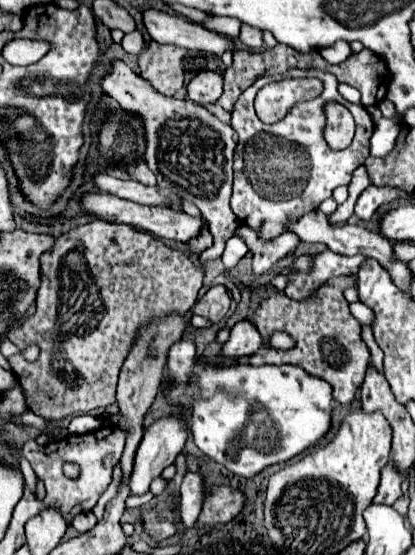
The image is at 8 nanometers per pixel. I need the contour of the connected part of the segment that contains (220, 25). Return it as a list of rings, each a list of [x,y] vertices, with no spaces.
[[[212,18],[208,22],[202,22],[202,26],[214,30],[214,32],[220,32],[220,34],[228,34],[228,36],[238,36],[240,32],[240,22],[236,18]]]

